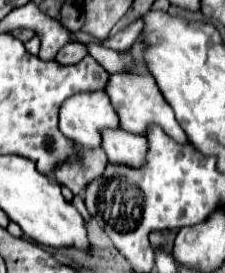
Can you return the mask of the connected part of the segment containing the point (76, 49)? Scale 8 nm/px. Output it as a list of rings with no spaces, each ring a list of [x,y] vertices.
[[[69,42],[65,44],[59,52],[57,52],[57,62],[65,62],[65,64],[77,64],[79,60],[83,60],[87,56],[87,46],[81,42]]]

